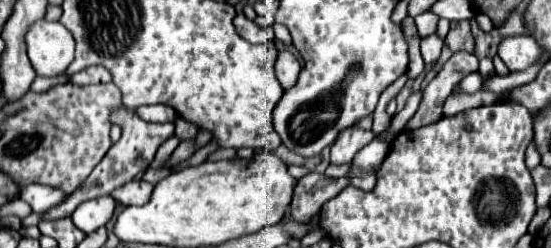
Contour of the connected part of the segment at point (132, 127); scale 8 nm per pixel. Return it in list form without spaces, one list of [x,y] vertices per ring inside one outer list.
[[[118,107],[112,115],[110,115],[110,121],[114,125],[120,125],[122,127],[122,137],[116,145],[110,147],[110,151],[106,153],[106,157],[98,163],[98,167],[90,173],[90,177],[72,193],[68,195],[68,199],[60,205],[60,207],[52,207],[44,219],[62,219],[62,217],[68,217],[72,215],[72,211],[76,209],[76,205],[80,205],[82,201],[88,201],[88,199],[96,199],[96,197],[102,197],[102,195],[110,195],[116,187],[128,183],[134,179],[136,173],[148,169],[148,165],[154,161],[154,155],[158,151],[158,147],[170,139],[174,135],[174,123],[162,123],[162,125],[156,125],[156,123],[148,123],[148,121],[142,121],[136,111],[128,109],[128,107]]]

